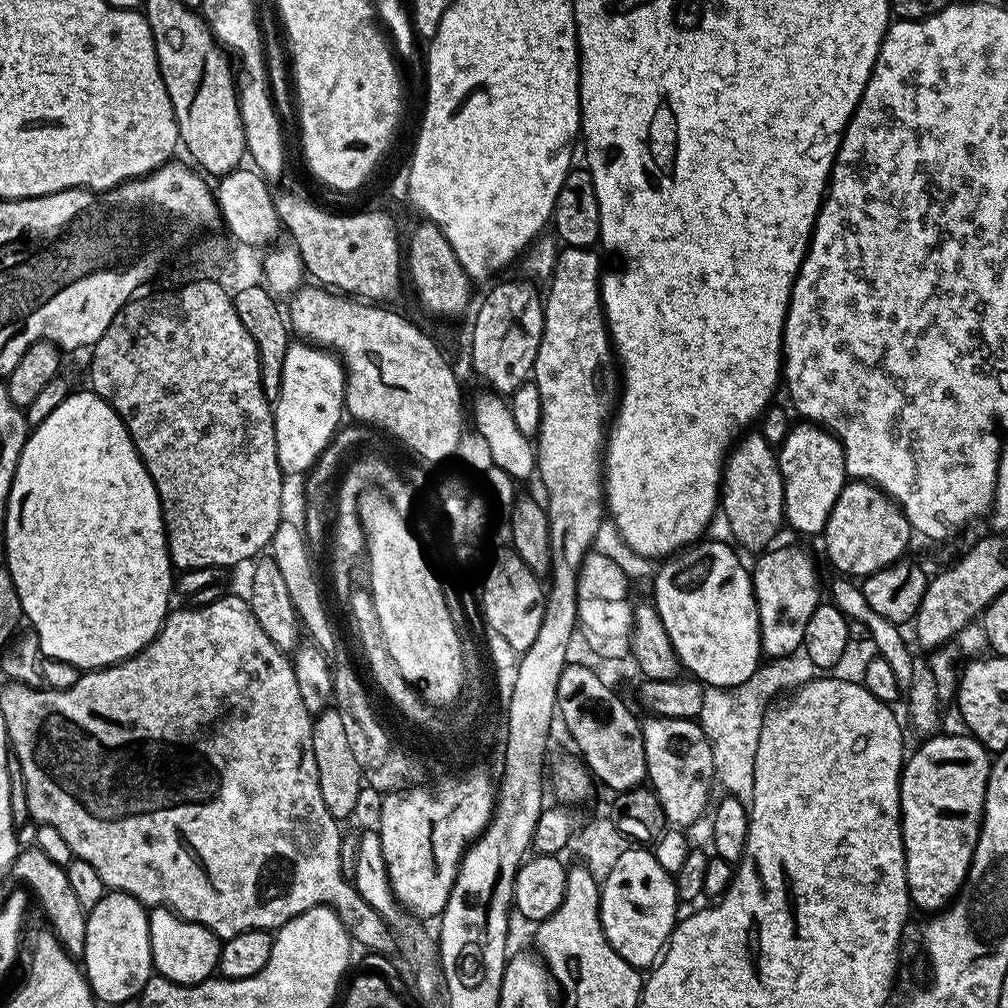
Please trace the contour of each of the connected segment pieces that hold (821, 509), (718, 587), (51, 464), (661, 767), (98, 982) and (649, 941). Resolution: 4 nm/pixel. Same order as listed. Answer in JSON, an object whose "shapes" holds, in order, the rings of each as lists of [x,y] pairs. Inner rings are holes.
{"shapes":[[[[800,422],[788,431],[787,438],[778,448],[782,482],[785,484],[784,518],[787,527],[801,532],[804,536],[819,537],[823,533],[826,522],[830,518],[830,510],[834,510],[834,502],[838,502],[838,494],[846,483],[844,471],[844,451],[837,436],[826,428],[811,422]]],[[[720,540],[697,542],[667,557],[664,564],[655,569],[656,596],[654,603],[670,634],[670,642],[678,654],[681,665],[688,668],[701,684],[716,688],[735,690],[746,682],[762,664],[760,646],[760,615],[756,605],[756,595],[752,589],[751,571],[740,561],[740,556],[728,544]]],[[[91,390],[73,391],[60,403],[41,424],[35,425],[28,433],[22,454],[18,458],[16,473],[12,479],[12,489],[8,495],[8,509],[2,520],[8,528],[8,541],[4,544],[3,555],[8,562],[8,573],[16,587],[20,599],[20,610],[30,628],[37,632],[40,651],[45,657],[73,664],[81,670],[109,668],[121,660],[128,660],[135,652],[140,652],[160,632],[164,617],[170,611],[168,599],[174,592],[174,565],[168,557],[168,538],[164,534],[164,509],[158,498],[158,490],[122,422],[122,418],[112,409],[112,405]]],[[[655,714],[648,716],[641,721],[643,744],[646,746],[647,781],[663,806],[665,819],[675,827],[687,828],[699,820],[708,804],[710,782],[715,777],[712,744],[696,720],[666,718]]],[[[109,891],[98,906],[91,908],[86,916],[82,971],[93,997],[101,1005],[119,1006],[126,998],[139,997],[148,979],[154,975],[145,905],[125,892]]],[[[644,846],[625,847],[614,865],[614,870],[610,871],[609,878],[600,885],[602,930],[610,946],[614,946],[616,953],[626,962],[630,962],[630,966],[634,966],[637,970],[651,969],[659,961],[668,941],[672,939],[672,929],[678,923],[676,904],[678,905],[678,897],[673,873],[662,870],[662,866],[658,866],[655,851]]]]}

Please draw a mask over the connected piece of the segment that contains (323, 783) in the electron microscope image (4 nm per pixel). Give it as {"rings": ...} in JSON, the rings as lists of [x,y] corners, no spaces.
{"rings":[[[329,706],[319,713],[312,721],[312,745],[314,746],[314,762],[318,762],[318,786],[322,790],[322,802],[326,802],[326,810],[336,821],[344,819],[356,808],[360,800],[360,786],[362,788],[362,764],[358,759],[358,752],[352,749],[352,740],[348,737],[349,721],[339,707]]]}

